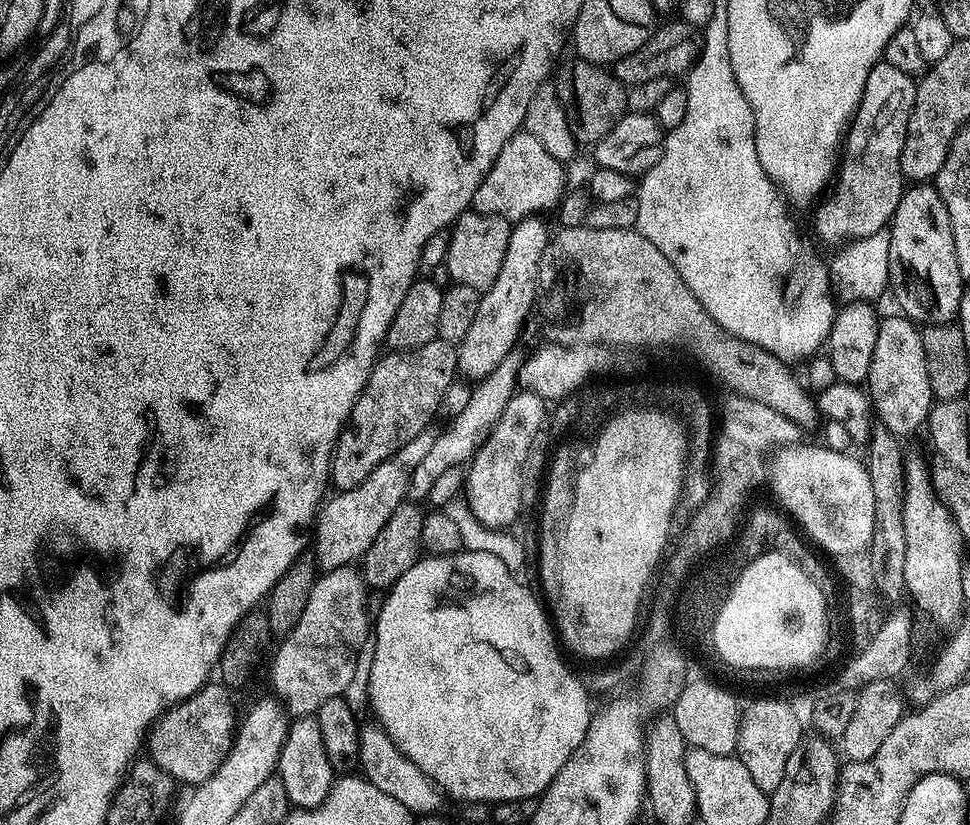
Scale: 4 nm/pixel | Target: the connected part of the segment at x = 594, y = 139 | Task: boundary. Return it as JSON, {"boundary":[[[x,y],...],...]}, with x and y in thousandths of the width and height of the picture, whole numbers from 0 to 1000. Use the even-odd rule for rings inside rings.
{"boundary":[[[595,72],[594,78],[572,88],[571,101],[575,119],[586,136],[588,162],[595,176],[613,177],[647,136],[647,114],[644,103],[635,96],[626,81]]]}

